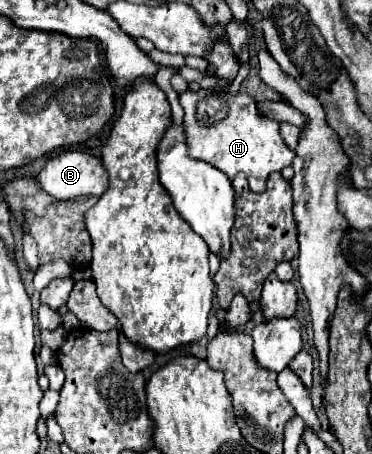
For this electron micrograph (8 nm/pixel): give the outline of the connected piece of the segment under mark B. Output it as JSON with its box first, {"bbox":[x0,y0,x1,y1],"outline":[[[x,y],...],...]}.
{"bbox":[38,151,108,199],"outline":[[[66,151],[46,163],[38,181],[40,181],[42,189],[56,199],[74,199],[74,197],[82,197],[82,195],[100,197],[108,187],[108,173],[98,157],[94,157],[90,153],[82,153],[82,151]]]}

